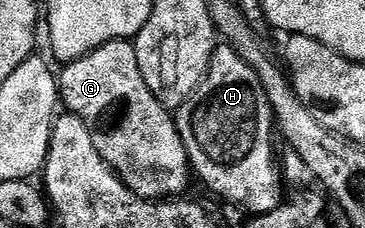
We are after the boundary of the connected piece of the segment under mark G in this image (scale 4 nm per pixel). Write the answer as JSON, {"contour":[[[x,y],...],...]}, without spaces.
{"contour":[[[130,40],[110,41],[97,47],[89,55],[76,61],[66,62],[62,66],[63,74],[58,74],[59,95],[66,112],[74,113],[89,127],[89,135],[93,139],[93,147],[97,147],[97,155],[105,159],[105,163],[131,188],[138,197],[148,199],[175,199],[187,189],[187,180],[192,180],[193,170],[187,160],[185,143],[181,143],[181,135],[175,126],[172,110],[162,105],[149,91],[149,83],[141,75],[141,67],[137,67],[137,51]]]}

